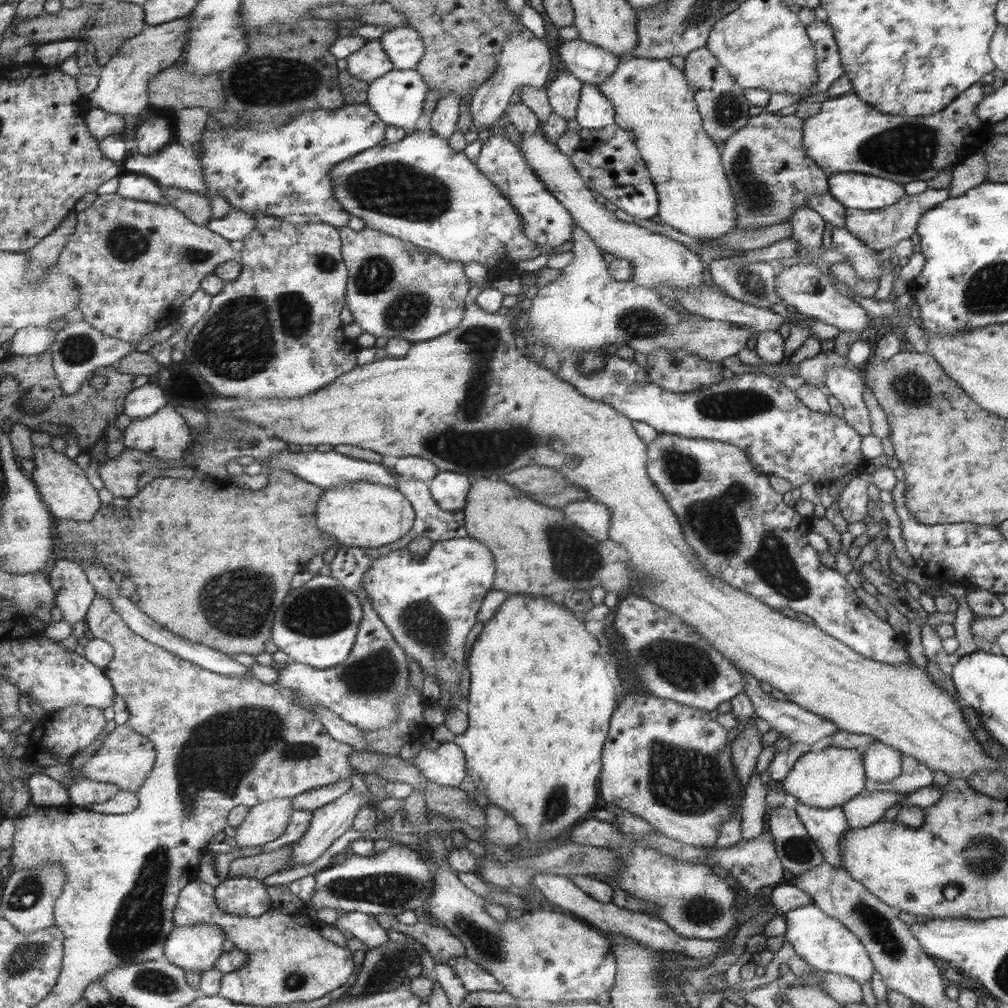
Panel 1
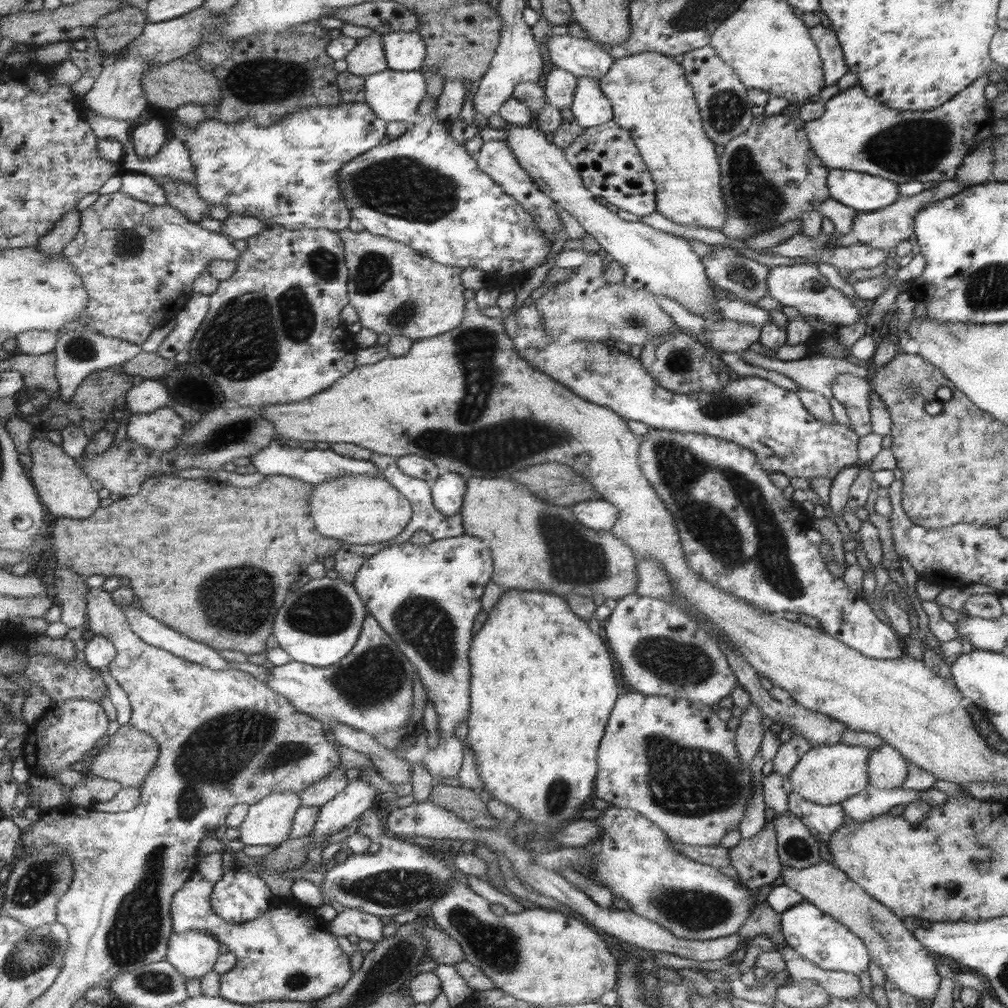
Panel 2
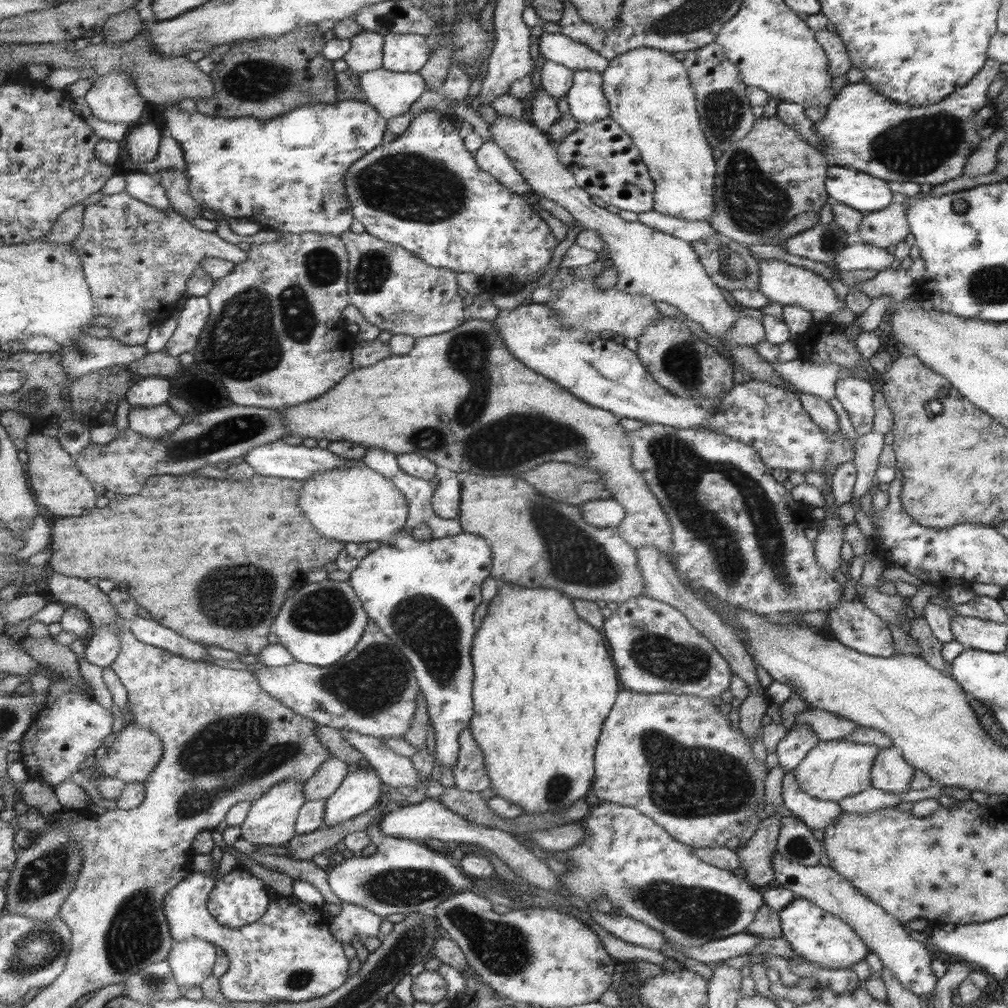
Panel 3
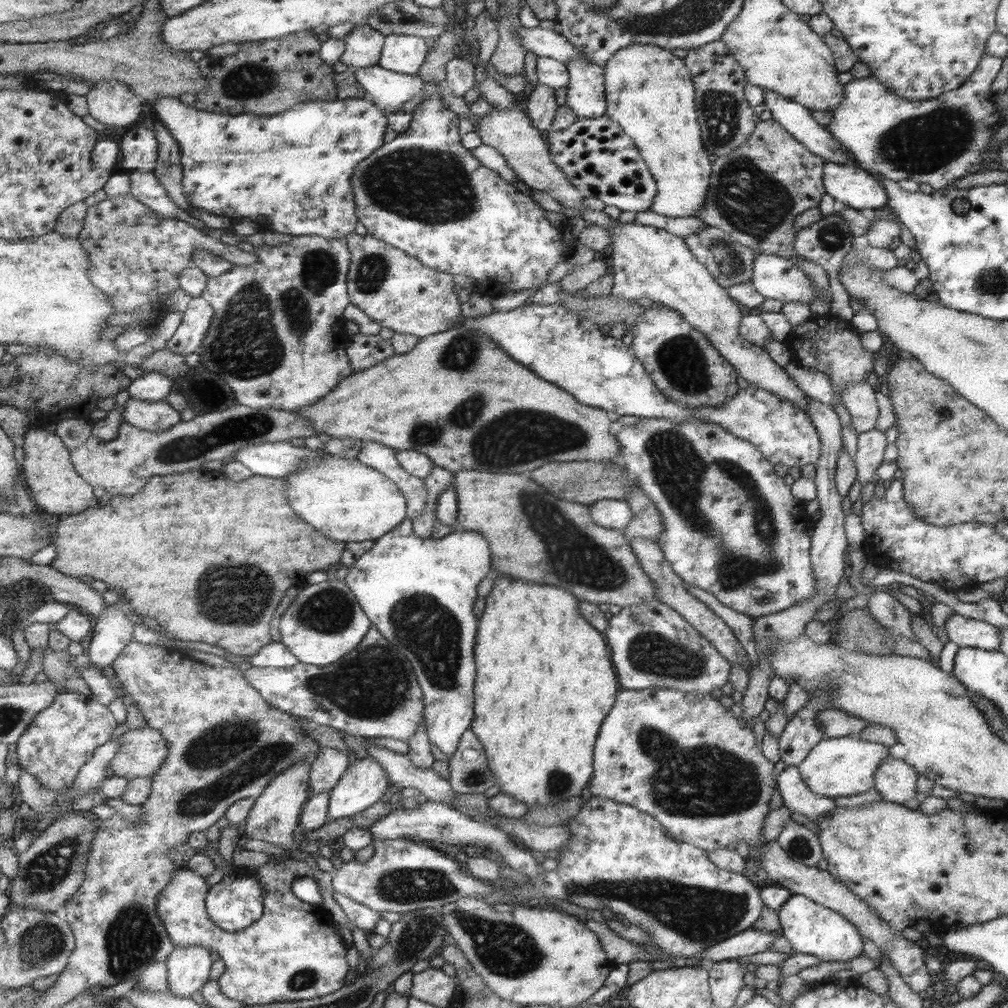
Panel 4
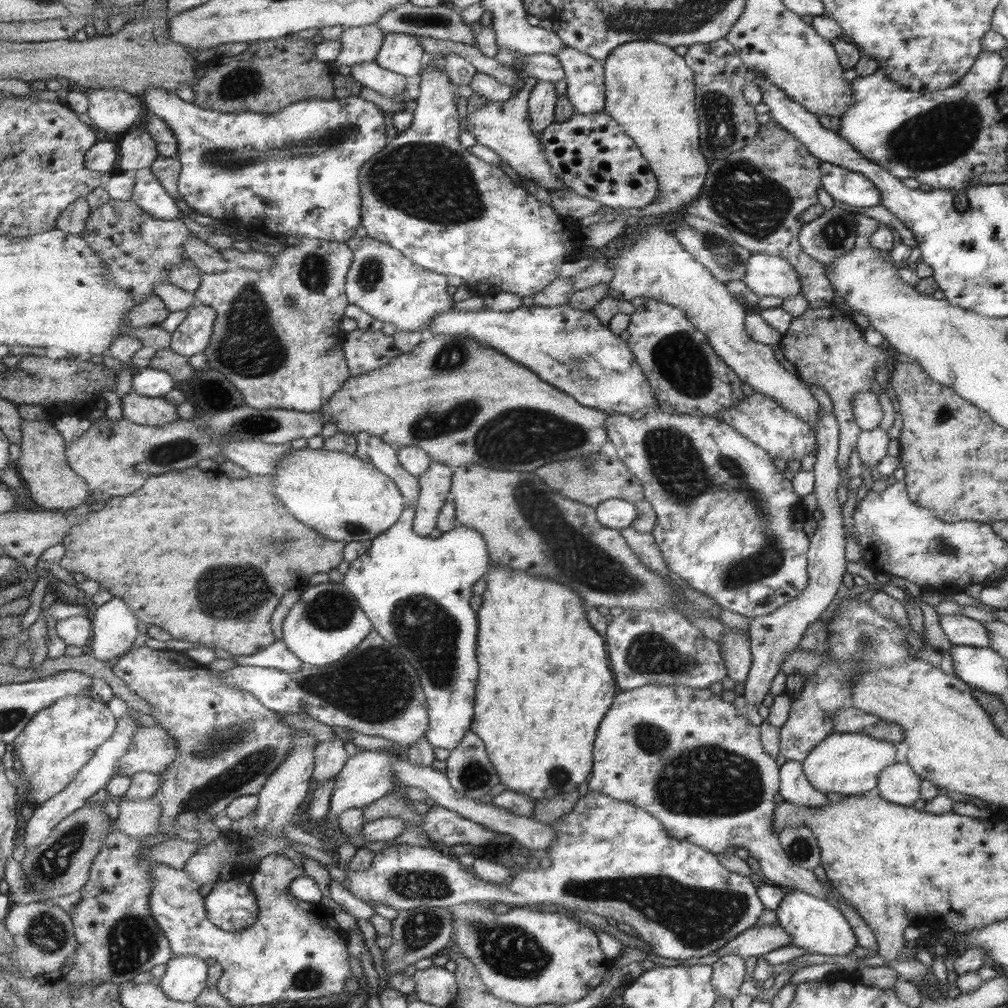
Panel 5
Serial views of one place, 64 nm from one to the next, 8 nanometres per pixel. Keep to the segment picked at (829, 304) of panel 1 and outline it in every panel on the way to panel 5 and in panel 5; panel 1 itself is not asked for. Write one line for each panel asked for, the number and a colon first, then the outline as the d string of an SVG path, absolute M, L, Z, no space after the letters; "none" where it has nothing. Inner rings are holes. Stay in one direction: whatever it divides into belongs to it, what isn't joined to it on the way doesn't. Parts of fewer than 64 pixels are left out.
2: M797 262L793 266L773 266L769 268L769 296L777 300L783 308L797 308L801 314L815 316L821 322L849 326L855 324L861 316L859 310L853 308L851 300L845 298L839 290L833 290L829 282L819 274L819 270L811 262Z
3: M759 260L761 282L757 282L757 290L769 298L769 302L777 302L781 306L801 306L809 312L825 312L827 316L845 310L845 302L841 302L835 292L829 288L829 282L805 268L789 266L781 260Z
4: M761 254L753 260L751 288L757 290L765 300L781 300L783 304L811 304L817 298L823 300L819 290L815 290L815 286L791 260L771 254Z
5: M751 254L745 262L745 278L741 284L757 294L759 298L789 298L795 294L803 294L791 264L779 256L767 254Z

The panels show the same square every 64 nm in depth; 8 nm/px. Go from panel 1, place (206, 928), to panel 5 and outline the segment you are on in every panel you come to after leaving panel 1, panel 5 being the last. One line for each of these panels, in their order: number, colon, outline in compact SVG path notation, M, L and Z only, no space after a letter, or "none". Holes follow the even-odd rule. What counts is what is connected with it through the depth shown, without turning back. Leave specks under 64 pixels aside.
2: M203 930L173 934L167 960L181 972L185 982L193 978L203 980L207 974L215 972L215 966L223 956L219 948L221 948L219 938Z
3: M203 938L175 940L169 956L175 980L183 990L191 986L203 986L205 980L215 974L217 960L217 946Z
4: M203 946L175 948L169 958L169 988L173 996L191 998L197 990L203 990L211 982L213 960L211 952Z
5: M175 956L169 962L169 968L161 980L163 992L179 1002L197 1002L201 992L207 990L209 980L207 962L199 956Z

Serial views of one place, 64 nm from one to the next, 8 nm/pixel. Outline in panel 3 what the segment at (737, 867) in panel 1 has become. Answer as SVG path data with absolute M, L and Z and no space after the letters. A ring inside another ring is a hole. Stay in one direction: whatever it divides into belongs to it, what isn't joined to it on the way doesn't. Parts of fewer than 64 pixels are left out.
M771 814L769 818L761 818L757 830L747 840L745 848L737 848L741 868L745 870L745 878L749 878L751 886L765 886L773 880L771 856L775 854L777 838L783 826L781 814Z

